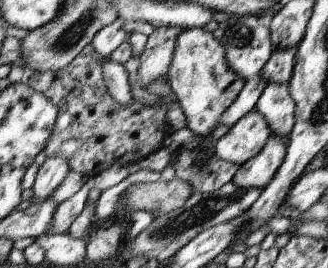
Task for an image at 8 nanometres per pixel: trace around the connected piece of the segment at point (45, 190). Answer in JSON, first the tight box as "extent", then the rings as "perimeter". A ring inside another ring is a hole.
{"extent":[33,157,69,205],"perimeter":[[[53,157],[53,159],[45,159],[45,163],[39,167],[35,183],[33,183],[33,205],[43,203],[47,199],[51,199],[51,193],[57,189],[57,185],[67,177],[69,173],[69,165],[65,163],[65,159],[61,157]]]}

